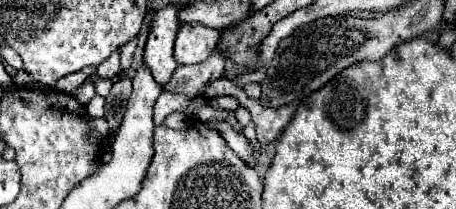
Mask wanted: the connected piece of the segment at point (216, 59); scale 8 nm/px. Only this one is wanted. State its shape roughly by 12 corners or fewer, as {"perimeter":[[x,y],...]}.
{"perimeter":[[221,50],[203,64],[179,66],[163,90],[193,100],[221,78]]}

